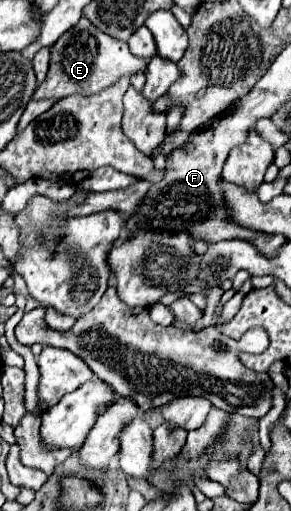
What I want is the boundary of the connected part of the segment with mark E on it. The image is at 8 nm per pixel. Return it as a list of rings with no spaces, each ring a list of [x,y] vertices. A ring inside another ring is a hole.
[[[85,16],[67,30],[57,44],[51,46],[51,60],[49,60],[49,72],[45,78],[45,86],[41,84],[39,90],[35,92],[35,100],[39,98],[65,98],[69,94],[83,94],[91,96],[101,92],[103,88],[111,86],[115,80],[121,76],[141,72],[147,68],[147,62],[143,58],[137,58],[129,52],[127,44],[121,40],[115,40],[95,28]]]

